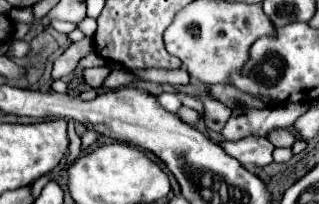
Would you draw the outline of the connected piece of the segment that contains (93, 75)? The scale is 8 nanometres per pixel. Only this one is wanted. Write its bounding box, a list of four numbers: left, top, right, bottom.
[82,65,110,89]

